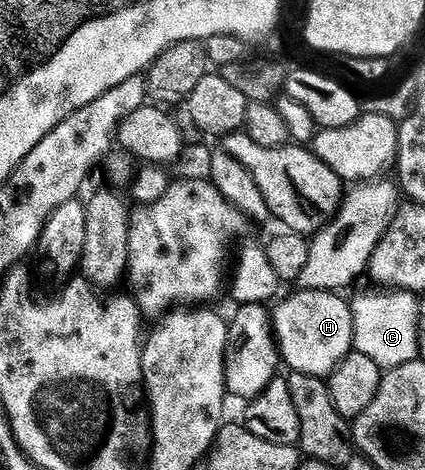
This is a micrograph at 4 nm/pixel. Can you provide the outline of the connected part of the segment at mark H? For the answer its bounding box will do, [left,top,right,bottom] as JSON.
[271,289,354,379]

